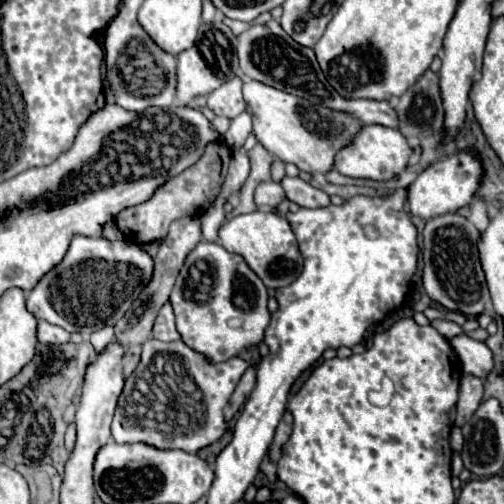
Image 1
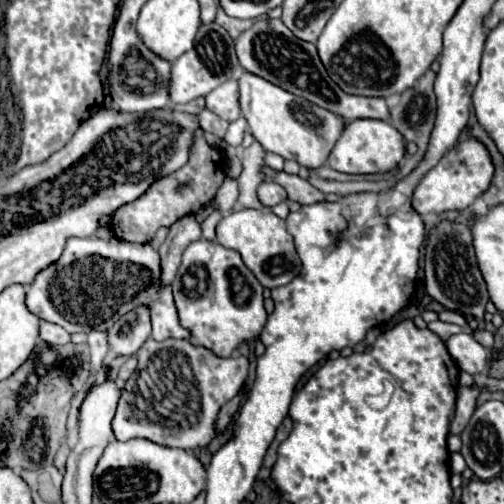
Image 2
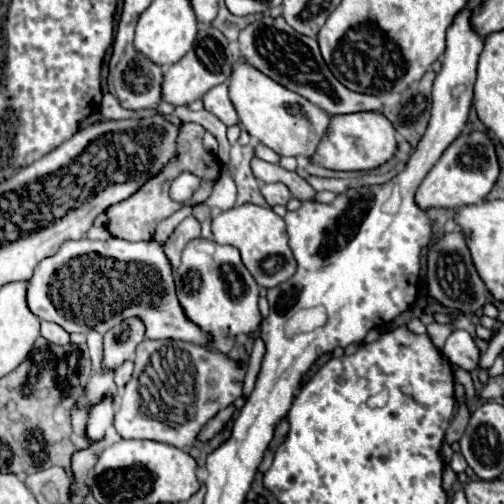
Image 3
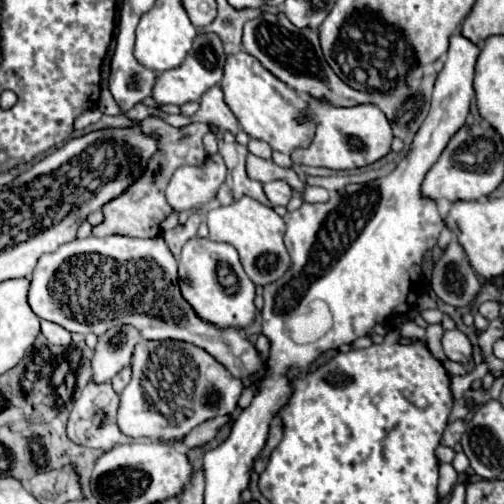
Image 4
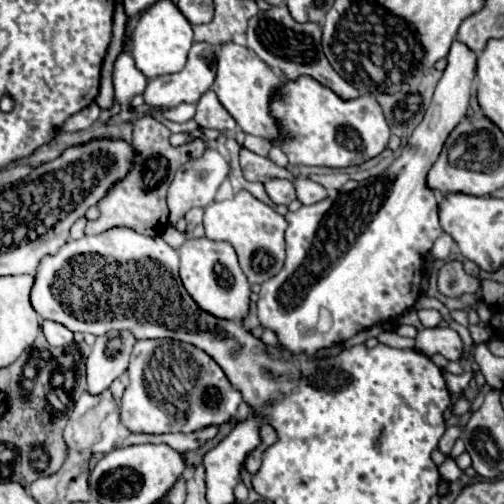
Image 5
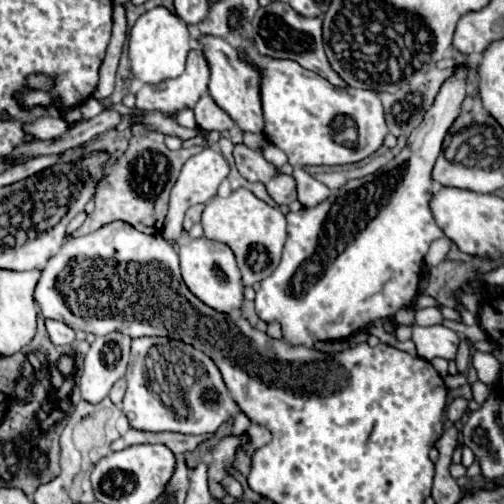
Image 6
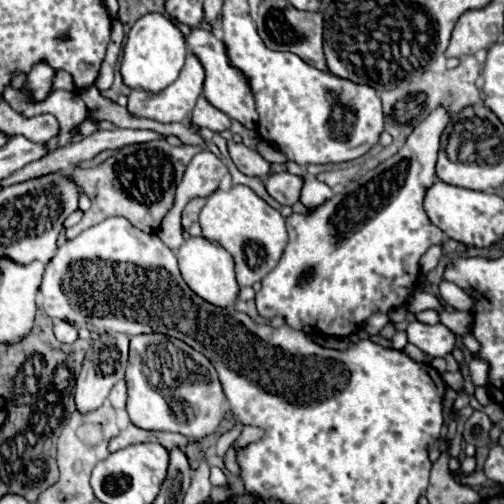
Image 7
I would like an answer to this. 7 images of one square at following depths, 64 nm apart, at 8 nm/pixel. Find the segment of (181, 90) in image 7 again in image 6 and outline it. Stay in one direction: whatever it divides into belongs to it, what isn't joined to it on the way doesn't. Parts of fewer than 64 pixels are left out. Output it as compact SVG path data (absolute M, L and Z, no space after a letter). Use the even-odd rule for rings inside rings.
M202 48L190 50L184 74L172 80L164 80L164 84L144 84L136 92L136 106L146 112L162 112L162 114L170 114L180 108L194 108L196 100L208 92L208 76L210 72L208 72L208 60L204 60L204 50Z

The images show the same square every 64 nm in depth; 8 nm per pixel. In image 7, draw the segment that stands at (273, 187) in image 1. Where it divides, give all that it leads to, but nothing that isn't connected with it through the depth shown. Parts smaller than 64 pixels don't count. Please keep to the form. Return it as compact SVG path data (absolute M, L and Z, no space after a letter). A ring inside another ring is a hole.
M280 172L280 174L270 174L266 178L266 190L268 194L280 202L292 206L300 198L300 188L302 188L302 178L294 176L290 172Z

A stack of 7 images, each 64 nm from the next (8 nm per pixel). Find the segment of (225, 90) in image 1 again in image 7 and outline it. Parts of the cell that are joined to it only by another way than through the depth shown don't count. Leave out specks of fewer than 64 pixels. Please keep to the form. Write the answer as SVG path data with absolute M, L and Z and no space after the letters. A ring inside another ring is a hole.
M204 96L198 98L194 110L192 110L192 120L200 126L200 128L210 128L214 132L222 132L222 130L230 130L232 120L220 112L218 108L214 108Z

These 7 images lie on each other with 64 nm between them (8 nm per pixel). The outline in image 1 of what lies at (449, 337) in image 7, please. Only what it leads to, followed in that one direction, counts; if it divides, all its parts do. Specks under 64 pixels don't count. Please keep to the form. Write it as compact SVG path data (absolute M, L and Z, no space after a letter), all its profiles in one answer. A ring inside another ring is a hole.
M460 334L460 336L452 338L450 344L462 362L464 372L474 374L478 378L486 378L492 372L492 368L494 368L492 350L484 342L478 342L478 340L472 340L472 338Z

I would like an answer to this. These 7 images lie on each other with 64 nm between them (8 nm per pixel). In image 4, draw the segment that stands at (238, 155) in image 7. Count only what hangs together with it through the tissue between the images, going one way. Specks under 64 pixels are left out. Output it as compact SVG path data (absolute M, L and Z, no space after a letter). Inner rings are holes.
M248 154L246 170L248 170L248 176L250 176L252 180L258 180L258 182L284 180L286 184L290 184L290 188L292 188L296 194L302 194L302 192L306 190L306 182L302 182L292 168L280 168L280 166L274 164L272 160L264 160L264 158L258 158L258 156L254 156L254 154Z

